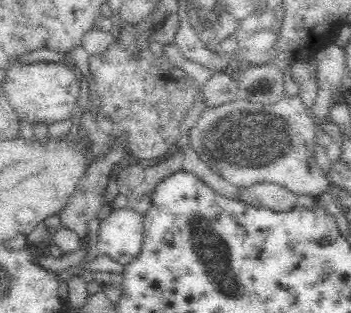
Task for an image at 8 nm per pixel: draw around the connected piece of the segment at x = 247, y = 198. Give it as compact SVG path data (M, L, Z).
M255 183L249 187L240 186L239 200L273 211L287 211L297 205L297 194L274 183Z

